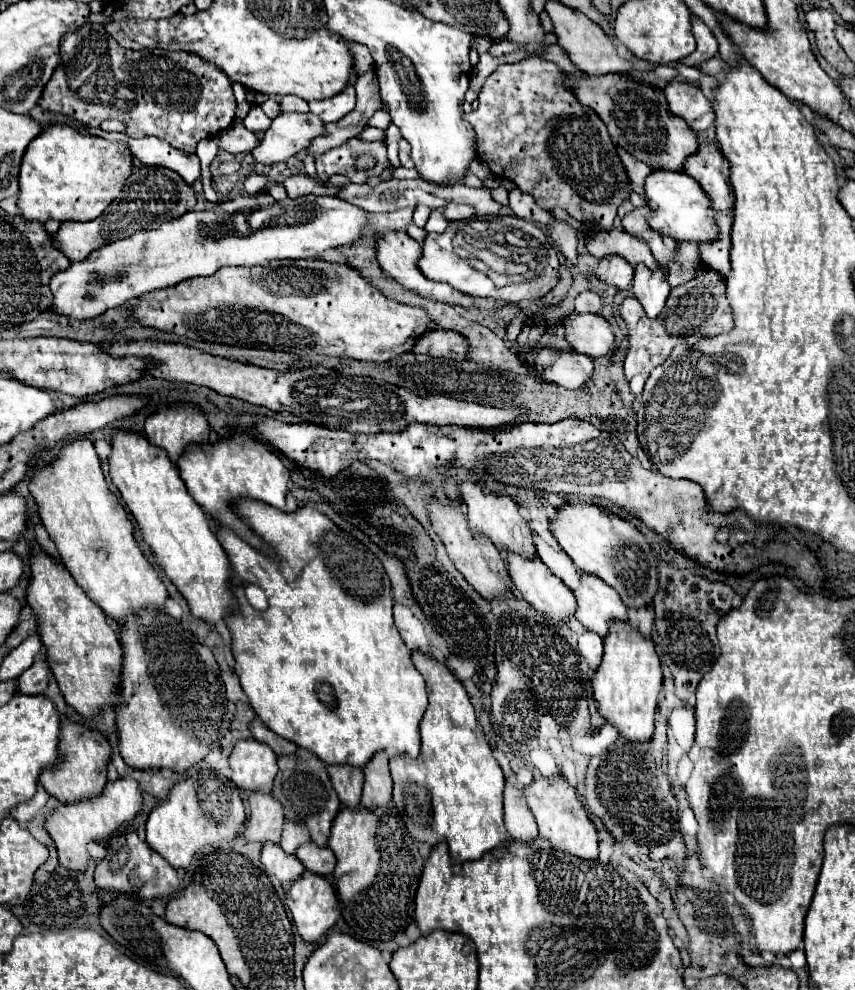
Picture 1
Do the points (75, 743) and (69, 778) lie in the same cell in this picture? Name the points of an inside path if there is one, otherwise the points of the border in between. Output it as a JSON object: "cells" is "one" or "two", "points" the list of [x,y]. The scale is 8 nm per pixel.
{"cells":"one","points":[[81,759]]}

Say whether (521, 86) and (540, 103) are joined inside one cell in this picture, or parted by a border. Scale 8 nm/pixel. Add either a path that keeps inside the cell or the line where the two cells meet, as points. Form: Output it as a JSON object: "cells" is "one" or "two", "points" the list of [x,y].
{"cells":"one","points":[[524,91],[532,106]]}

